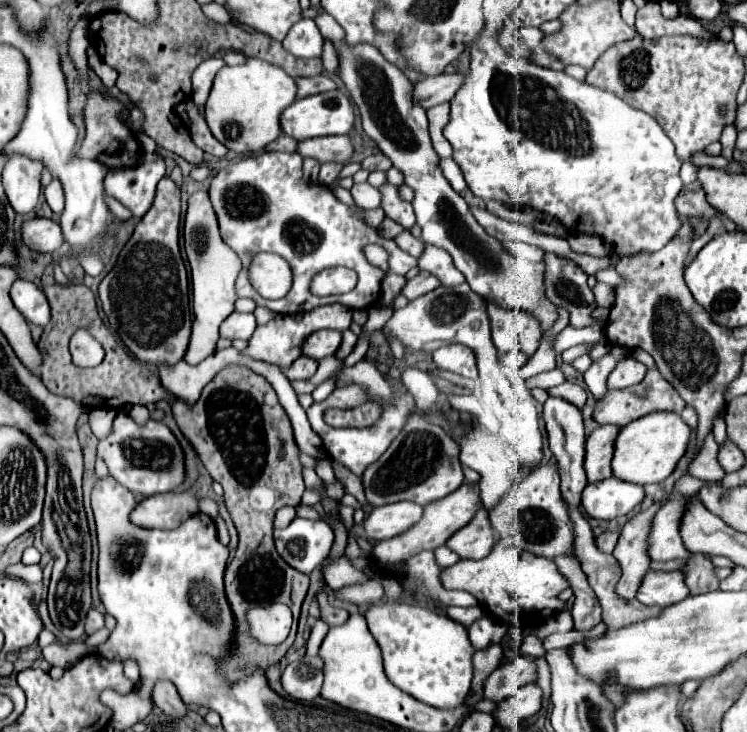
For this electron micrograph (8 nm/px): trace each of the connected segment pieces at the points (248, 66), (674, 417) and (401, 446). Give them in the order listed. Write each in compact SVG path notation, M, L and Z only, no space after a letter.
M247 57L245 63L235 67L225 65L215 75L205 105L205 121L211 133L231 151L257 153L281 135L281 113L295 101L295 97L295 77L285 73L283 67L261 57Z
M661 411L649 413L621 429L615 441L613 453L613 475L627 483L647 485L647 483L661 483L665 481L677 467L679 459L685 455L691 439L691 427L681 419L679 413Z
M415 415L413 419L409 419L405 431L401 431L389 451L377 463L373 463L369 471L365 471L363 487L367 501L375 507L397 501L415 501L421 505L429 505L437 499L447 497L465 481L459 451L459 443L451 435Z

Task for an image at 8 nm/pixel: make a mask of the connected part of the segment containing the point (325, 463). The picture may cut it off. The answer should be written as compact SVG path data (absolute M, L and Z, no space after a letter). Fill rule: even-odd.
M329 457L317 459L316 473L324 481L332 483L335 481L335 475Z

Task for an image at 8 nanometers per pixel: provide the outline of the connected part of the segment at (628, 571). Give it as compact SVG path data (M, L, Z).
M651 505L647 511L633 515L621 529L621 537L617 547L613 549L613 557L621 565L621 579L615 587L617 595L625 601L635 599L635 593L641 583L641 575L649 569L649 559L645 559L645 539L649 533L649 523L653 519L653 511L659 505Z

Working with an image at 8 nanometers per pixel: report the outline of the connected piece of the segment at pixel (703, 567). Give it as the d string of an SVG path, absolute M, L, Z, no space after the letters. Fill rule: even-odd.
M693 553L687 561L681 573L685 575L685 585L689 587L689 595L699 595L707 591L719 589L719 577L715 575L717 565L713 563L713 557L707 553Z

